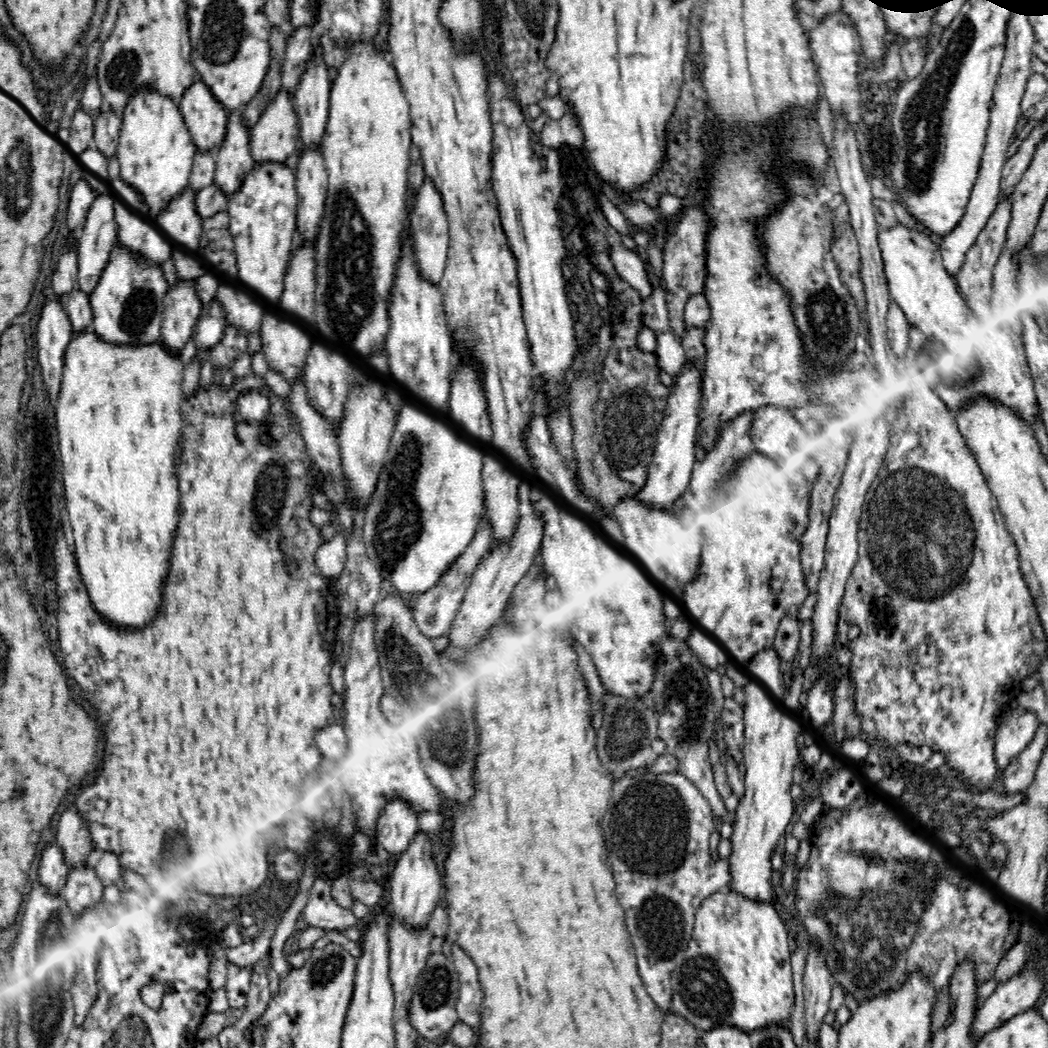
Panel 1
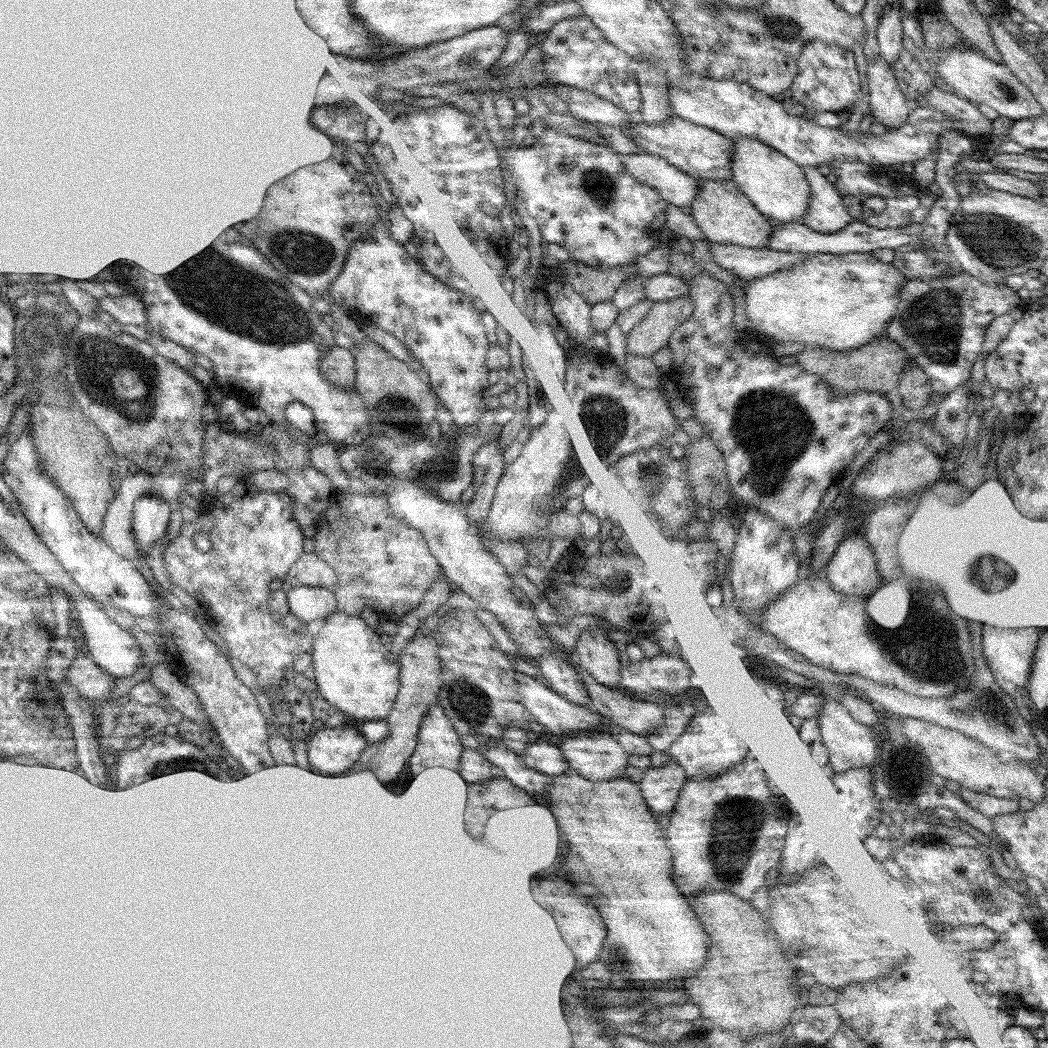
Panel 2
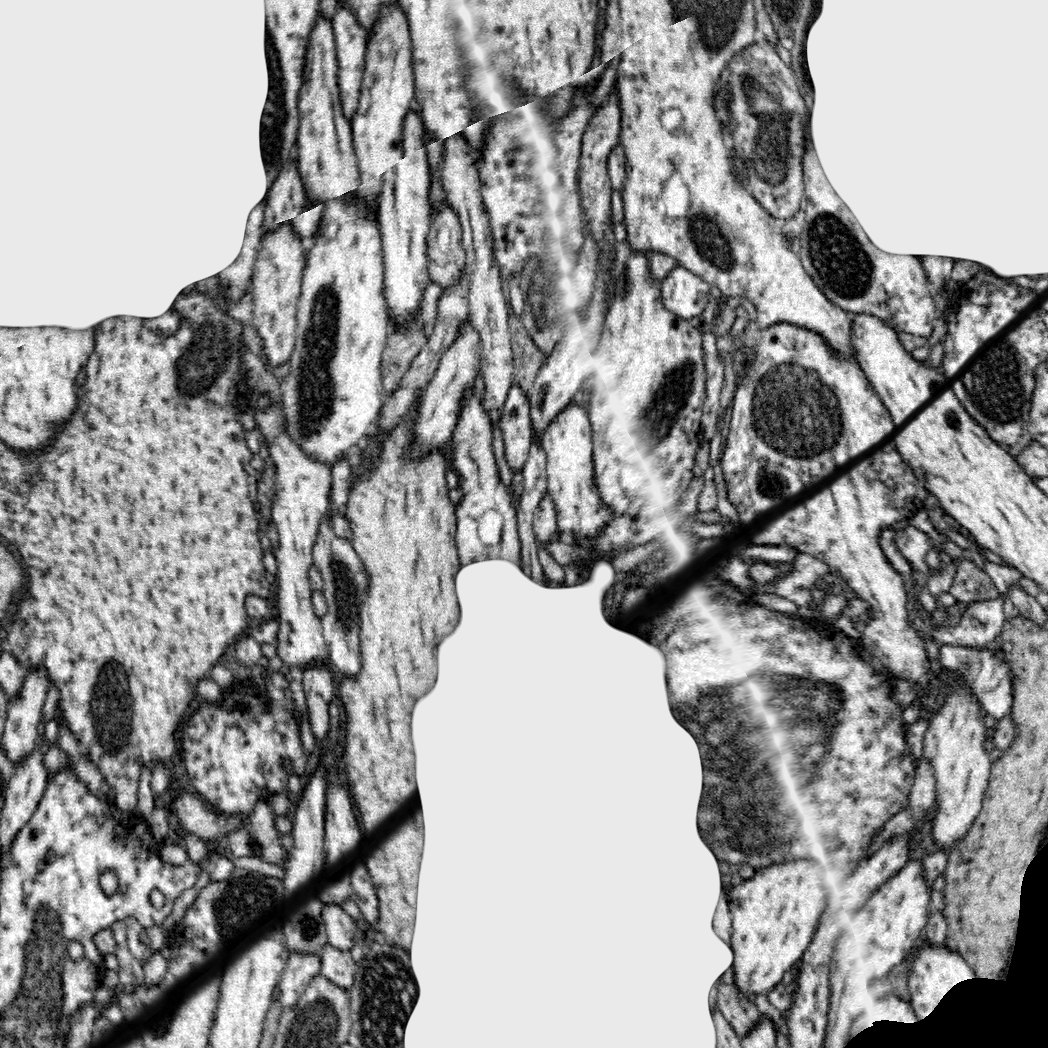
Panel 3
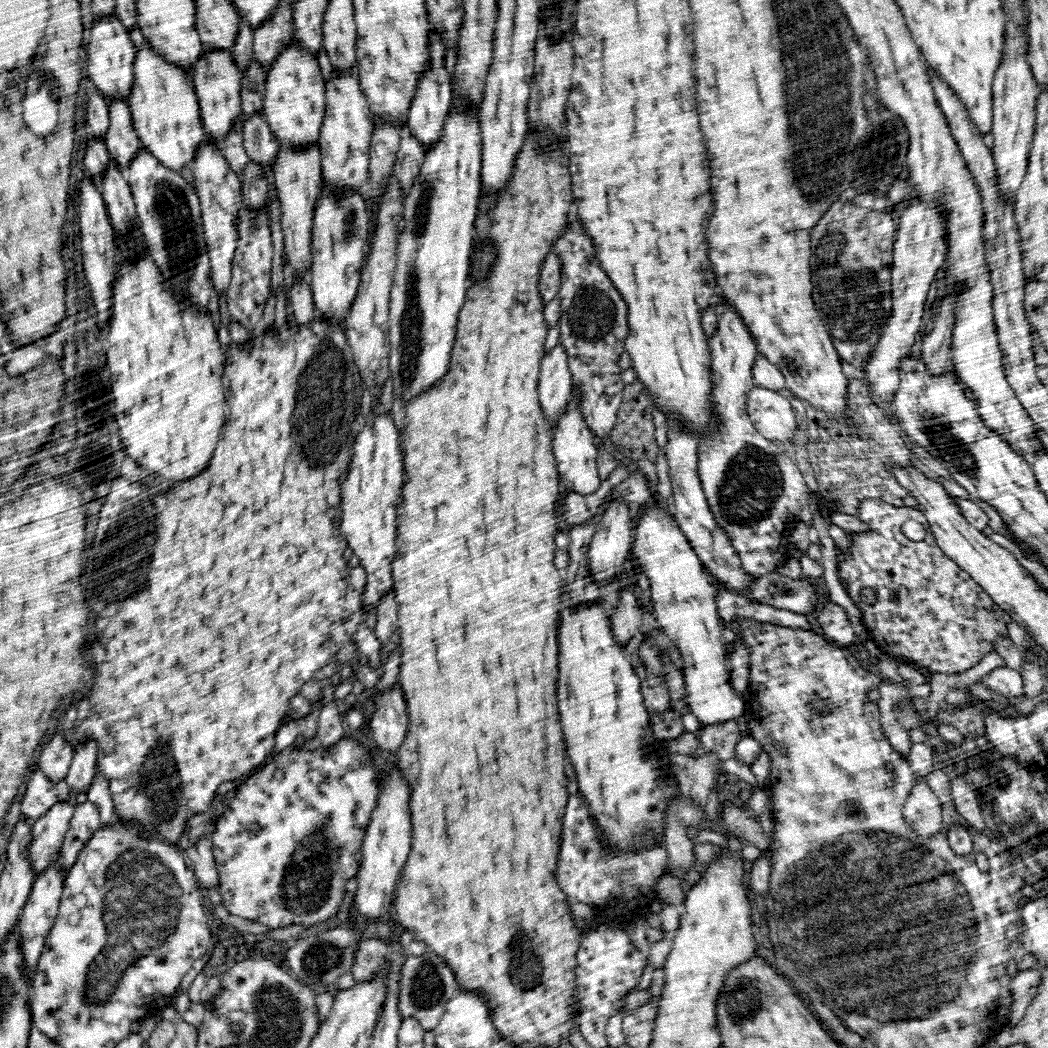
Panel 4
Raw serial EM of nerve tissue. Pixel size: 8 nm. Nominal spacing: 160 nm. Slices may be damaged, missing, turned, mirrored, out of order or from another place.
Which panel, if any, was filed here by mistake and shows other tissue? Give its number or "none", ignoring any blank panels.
2

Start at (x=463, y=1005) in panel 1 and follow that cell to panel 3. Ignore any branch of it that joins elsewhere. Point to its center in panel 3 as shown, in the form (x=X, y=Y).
(x=365, y=895)

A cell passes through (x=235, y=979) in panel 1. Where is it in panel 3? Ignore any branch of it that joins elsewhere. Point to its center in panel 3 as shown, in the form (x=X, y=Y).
(x=49, y=889)

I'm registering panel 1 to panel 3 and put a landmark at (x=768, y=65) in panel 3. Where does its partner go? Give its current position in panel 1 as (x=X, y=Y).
(x=855, y=212)

